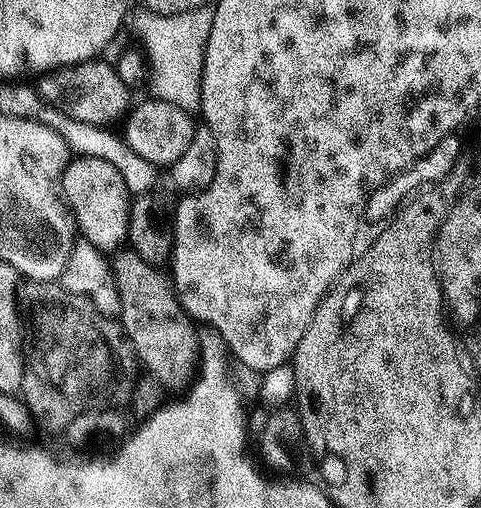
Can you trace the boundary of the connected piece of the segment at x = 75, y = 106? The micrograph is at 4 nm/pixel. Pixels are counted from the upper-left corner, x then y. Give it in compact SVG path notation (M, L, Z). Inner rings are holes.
M103 59L84 61L82 65L73 65L50 75L40 76L38 81L38 94L46 104L55 106L59 112L89 127L107 125L115 120L118 122L129 109L128 88L120 80L116 70L110 64L107 66Z

